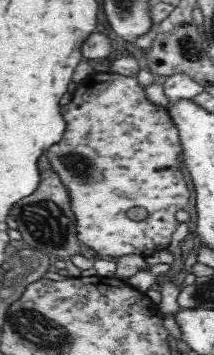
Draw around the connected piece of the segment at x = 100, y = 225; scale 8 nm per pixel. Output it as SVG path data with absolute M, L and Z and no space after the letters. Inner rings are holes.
M93 73L93 77L87 77L77 85L71 103L65 103L61 111L67 123L67 131L59 143L45 151L45 157L69 191L71 209L77 219L79 241L95 249L99 257L151 257L155 251L167 251L171 235L181 225L175 219L175 213L187 207L191 195L179 161L181 139L169 111L149 101L143 85L139 85L137 79L119 73ZM131 207L145 207L149 217L143 221L129 219L127 211Z

